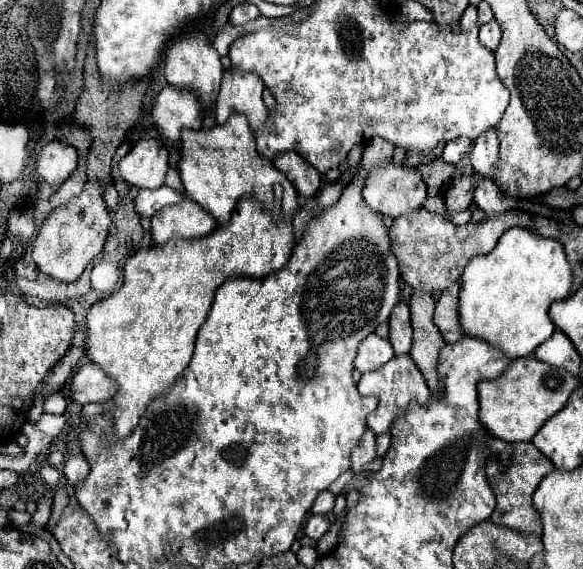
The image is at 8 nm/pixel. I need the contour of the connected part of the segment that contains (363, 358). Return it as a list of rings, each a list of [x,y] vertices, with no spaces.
[[[376,333],[368,335],[360,347],[358,347],[358,355],[356,355],[356,361],[354,361],[354,367],[362,373],[366,371],[374,371],[378,367],[382,367],[386,361],[390,361],[394,357],[394,351],[392,351],[392,345],[388,339],[382,339],[378,337]]]

